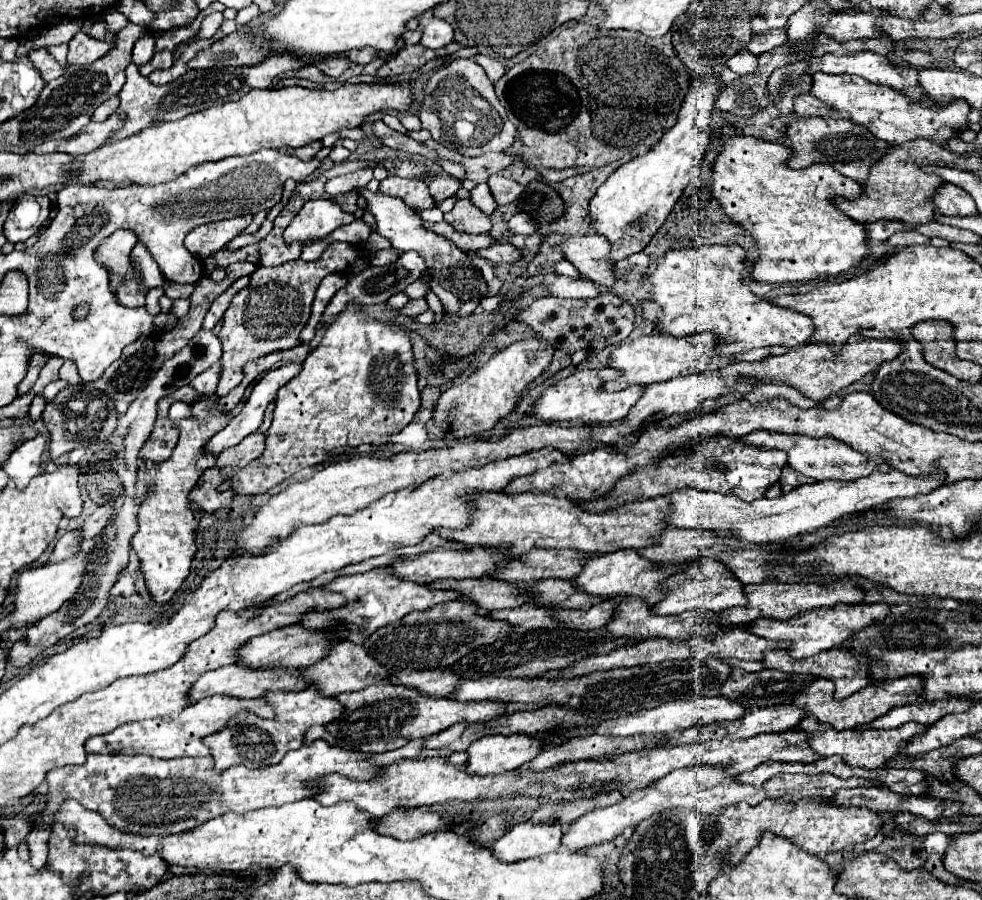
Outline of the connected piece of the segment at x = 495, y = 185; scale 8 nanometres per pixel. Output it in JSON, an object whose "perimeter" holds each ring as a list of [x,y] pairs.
{"perimeter":[[[492,175],[488,179],[488,187],[490,187],[492,197],[496,199],[498,205],[514,203],[516,199],[520,199],[524,195],[524,189],[516,181],[510,181],[510,179],[502,177],[502,175]]]}

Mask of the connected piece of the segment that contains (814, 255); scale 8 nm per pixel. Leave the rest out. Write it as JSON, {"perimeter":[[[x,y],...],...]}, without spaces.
{"perimeter":[[[734,137],[724,143],[712,175],[714,199],[732,221],[752,233],[762,251],[760,259],[754,263],[752,279],[773,285],[838,275],[856,267],[870,255],[864,225],[856,223],[834,205],[836,197],[860,197],[864,187],[834,173],[830,165],[810,165],[794,171],[786,165],[790,157],[792,149],[786,145],[754,137]]]}

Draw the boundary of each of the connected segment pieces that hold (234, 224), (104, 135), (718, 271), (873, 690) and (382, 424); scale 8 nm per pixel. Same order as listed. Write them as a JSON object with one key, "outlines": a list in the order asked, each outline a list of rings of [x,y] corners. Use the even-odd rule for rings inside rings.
{"outlines":[[[[242,215],[242,217],[234,217],[234,219],[196,227],[184,239],[184,245],[196,257],[206,259],[206,257],[214,255],[216,251],[224,249],[236,235],[240,235],[250,225],[250,221],[252,221],[252,215]]],[[[112,115],[110,119],[102,123],[90,121],[86,129],[76,133],[70,139],[58,139],[58,141],[46,141],[42,145],[36,145],[32,151],[34,153],[68,153],[68,155],[84,155],[94,149],[98,149],[108,137],[114,135],[124,123],[124,115]]],[[[710,245],[710,247],[692,247],[668,251],[656,265],[656,269],[648,275],[650,279],[650,301],[658,303],[664,309],[664,319],[658,327],[674,337],[684,337],[692,333],[714,333],[720,339],[726,339],[728,345],[722,345],[722,353],[742,353],[756,347],[796,347],[804,345],[814,331],[814,321],[802,313],[794,313],[790,309],[782,309],[770,301],[760,299],[750,289],[744,287],[744,249],[740,245]]],[[[818,677],[806,687],[806,691],[796,695],[792,699],[792,703],[802,707],[808,715],[818,717],[820,723],[828,723],[834,729],[852,729],[852,727],[866,725],[866,723],[886,715],[892,707],[906,705],[906,703],[916,703],[922,695],[922,685],[924,685],[922,677],[900,677],[900,679],[894,679],[894,681],[884,681],[882,685],[868,685],[868,687],[860,689],[858,693],[838,701],[838,699],[834,699],[834,683],[830,679]]],[[[348,305],[348,309],[328,327],[322,343],[306,357],[302,373],[278,391],[274,419],[266,431],[266,449],[258,459],[230,479],[230,489],[240,495],[260,495],[290,479],[302,467],[326,461],[334,449],[358,447],[362,443],[388,443],[394,433],[400,433],[408,423],[412,423],[420,409],[420,391],[416,385],[418,375],[412,361],[410,339],[400,327],[368,319],[360,313],[358,305]]]]}

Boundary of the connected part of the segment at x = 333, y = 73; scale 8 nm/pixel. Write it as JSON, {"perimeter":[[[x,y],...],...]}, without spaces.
{"perimeter":[[[328,57],[326,61],[316,61],[316,67],[328,75],[328,77],[340,77],[342,71],[346,71],[346,67],[350,67],[350,61],[346,57]]]}

